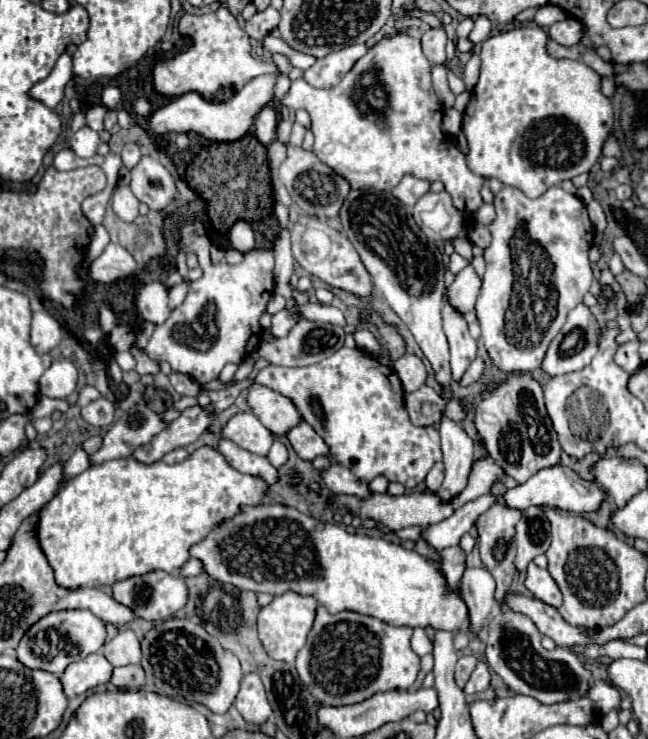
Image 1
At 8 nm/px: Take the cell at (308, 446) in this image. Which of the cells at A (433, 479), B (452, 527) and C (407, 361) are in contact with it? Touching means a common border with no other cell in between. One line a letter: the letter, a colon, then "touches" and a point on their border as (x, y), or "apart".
A: apart
B: apart
C: apart

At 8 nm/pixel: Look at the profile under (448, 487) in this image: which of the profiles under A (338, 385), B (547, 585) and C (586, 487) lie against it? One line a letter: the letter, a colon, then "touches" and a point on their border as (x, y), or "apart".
A: touches (439, 443)
B: apart
C: apart

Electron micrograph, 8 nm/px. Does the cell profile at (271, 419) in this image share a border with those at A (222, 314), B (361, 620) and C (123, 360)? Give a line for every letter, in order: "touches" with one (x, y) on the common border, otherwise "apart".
A: apart
B: apart
C: apart

